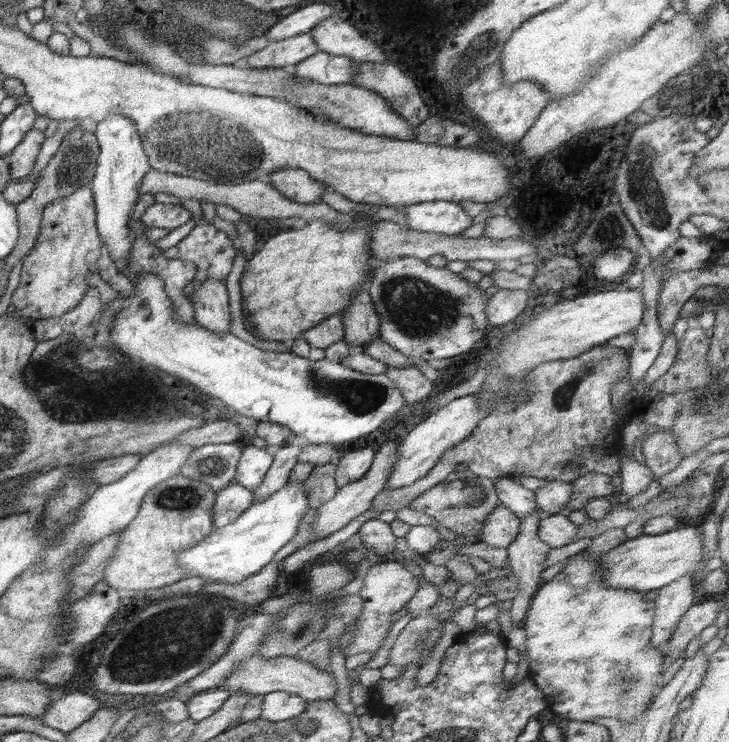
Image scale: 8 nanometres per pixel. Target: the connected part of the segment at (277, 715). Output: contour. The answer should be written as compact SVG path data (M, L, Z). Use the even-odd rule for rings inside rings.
M269 692L262 695L261 718L270 722L290 720L306 710L307 700L288 692Z

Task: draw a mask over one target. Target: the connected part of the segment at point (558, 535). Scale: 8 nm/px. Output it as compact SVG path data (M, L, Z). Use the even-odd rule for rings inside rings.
M566 514L542 516L539 522L539 538L552 549L574 543L579 534L579 526L572 524Z

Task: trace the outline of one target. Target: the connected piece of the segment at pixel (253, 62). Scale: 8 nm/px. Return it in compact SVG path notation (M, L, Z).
M307 33L282 41L270 41L268 46L248 56L248 65L250 69L282 69L307 61L319 51L319 44Z

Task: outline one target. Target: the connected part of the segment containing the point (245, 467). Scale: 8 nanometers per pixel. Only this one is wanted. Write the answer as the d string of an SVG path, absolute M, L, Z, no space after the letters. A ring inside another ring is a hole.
M253 445L242 446L242 456L238 462L236 481L252 492L256 491L264 481L273 461L273 450L257 448Z

